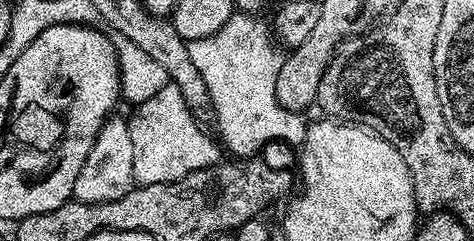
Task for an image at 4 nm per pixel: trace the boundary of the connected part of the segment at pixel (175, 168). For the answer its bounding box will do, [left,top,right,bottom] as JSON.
[128,116,215,184]

